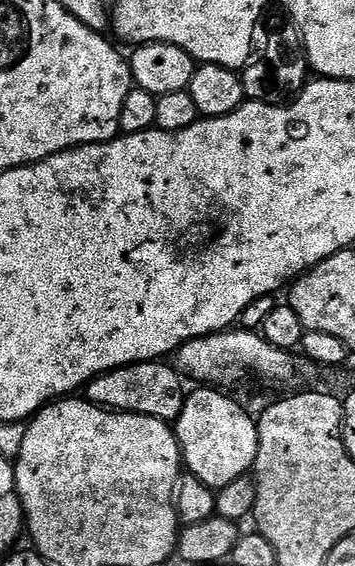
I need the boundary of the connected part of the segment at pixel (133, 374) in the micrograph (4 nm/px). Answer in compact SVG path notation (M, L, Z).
M158 360L115 368L94 378L84 387L84 397L96 406L104 406L106 410L116 410L122 414L142 414L170 424L176 423L178 416L183 412L187 389L185 390L186 383L182 375L167 363L168 361Z

